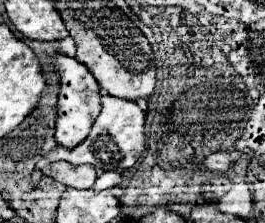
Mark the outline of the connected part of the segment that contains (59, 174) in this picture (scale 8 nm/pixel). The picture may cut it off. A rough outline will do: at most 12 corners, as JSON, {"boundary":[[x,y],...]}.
{"boundary":[[67,161],[43,167],[43,173],[73,189],[91,189],[95,167]]}

